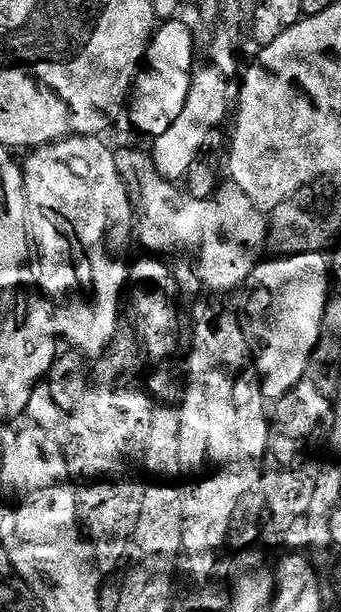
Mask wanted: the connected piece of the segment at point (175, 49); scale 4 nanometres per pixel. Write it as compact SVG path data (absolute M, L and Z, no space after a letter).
M178 18L165 21L154 32L146 51L144 67L137 73L133 83L128 117L134 123L135 130L149 138L164 134L164 130L169 130L172 122L180 118L180 110L184 110L184 102L188 102L188 90L194 80L194 36L189 26L180 21Z

